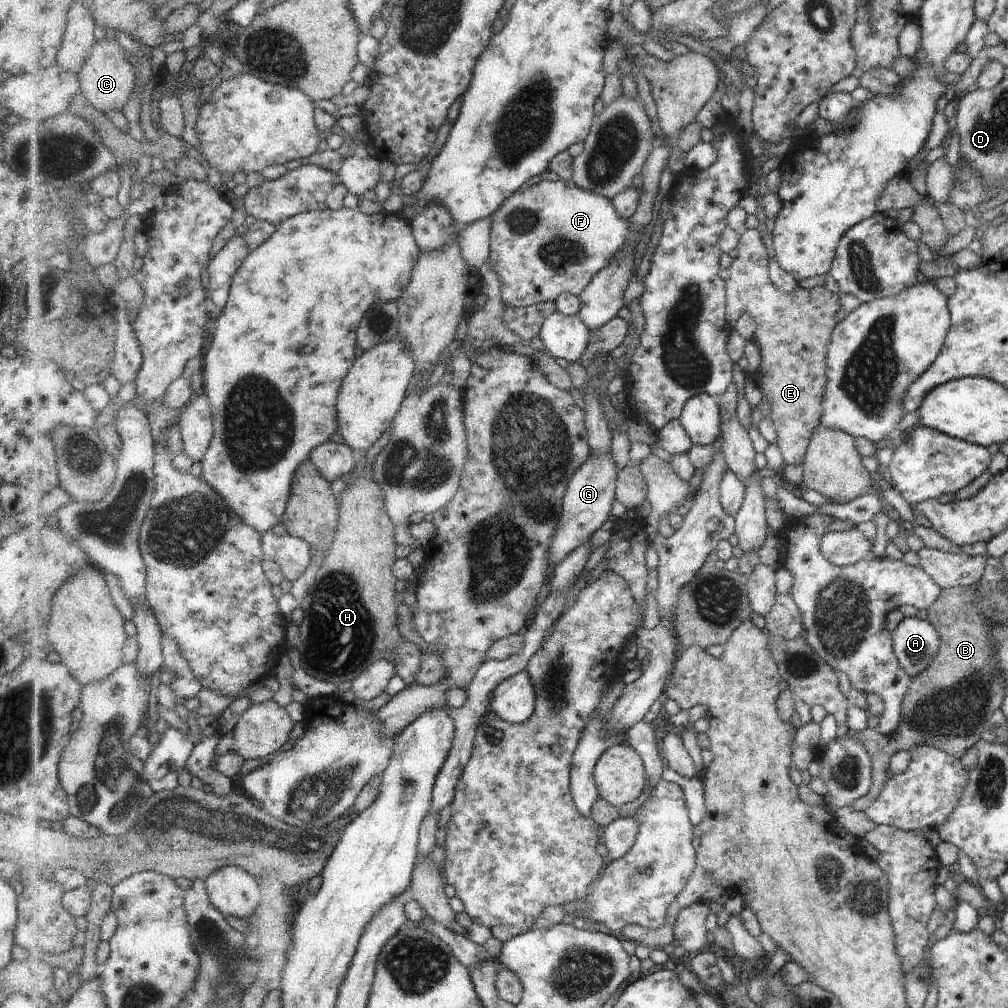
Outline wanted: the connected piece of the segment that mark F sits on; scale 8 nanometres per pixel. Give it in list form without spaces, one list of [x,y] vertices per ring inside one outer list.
[[[569,180],[541,181],[513,194],[492,214],[492,251],[488,262],[493,265],[502,282],[501,294],[506,305],[531,306],[555,301],[563,293],[579,297],[592,278],[616,257],[631,231],[630,220],[620,217],[611,199],[587,192]]]

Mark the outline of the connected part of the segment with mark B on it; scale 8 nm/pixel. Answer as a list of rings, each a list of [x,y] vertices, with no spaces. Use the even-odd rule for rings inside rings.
[[[976,584],[942,589],[926,610],[925,620],[937,631],[940,645],[931,664],[909,681],[896,732],[886,737],[868,727],[860,731],[847,729],[846,736],[862,744],[870,758],[871,786],[862,797],[850,804],[851,810],[864,811],[879,796],[888,781],[888,760],[894,752],[908,751],[915,745],[926,744],[959,759],[967,748],[981,740],[981,732],[988,724],[987,718],[993,710],[1000,708],[1005,682],[994,676],[998,673],[990,660],[990,623],[976,612],[975,587]]]

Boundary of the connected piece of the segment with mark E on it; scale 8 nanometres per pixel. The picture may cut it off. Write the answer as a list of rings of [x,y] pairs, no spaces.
[[[747,229],[740,238],[738,256],[729,267],[730,276],[727,281],[728,313],[726,318],[733,328],[741,314],[748,314],[756,323],[754,342],[760,349],[762,374],[760,391],[771,405],[769,418],[773,422],[777,434],[777,443],[782,450],[787,464],[803,464],[807,456],[810,442],[816,428],[822,421],[822,401],[825,397],[828,365],[826,362],[827,346],[831,342],[833,328],[837,325],[834,314],[840,308],[838,303],[841,294],[831,293],[823,286],[812,289],[797,288],[794,292],[785,292],[777,288],[769,278],[769,254],[759,229]]]

